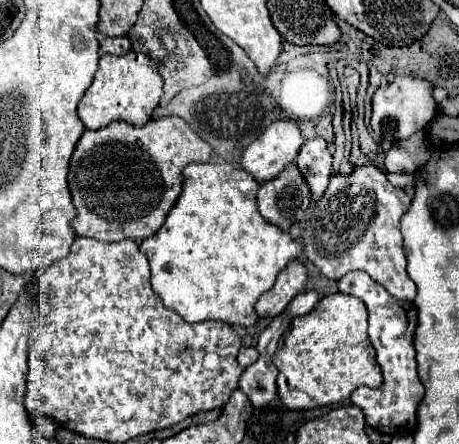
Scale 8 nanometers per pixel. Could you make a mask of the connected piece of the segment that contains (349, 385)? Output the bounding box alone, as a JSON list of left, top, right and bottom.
[273,293,381,411]

